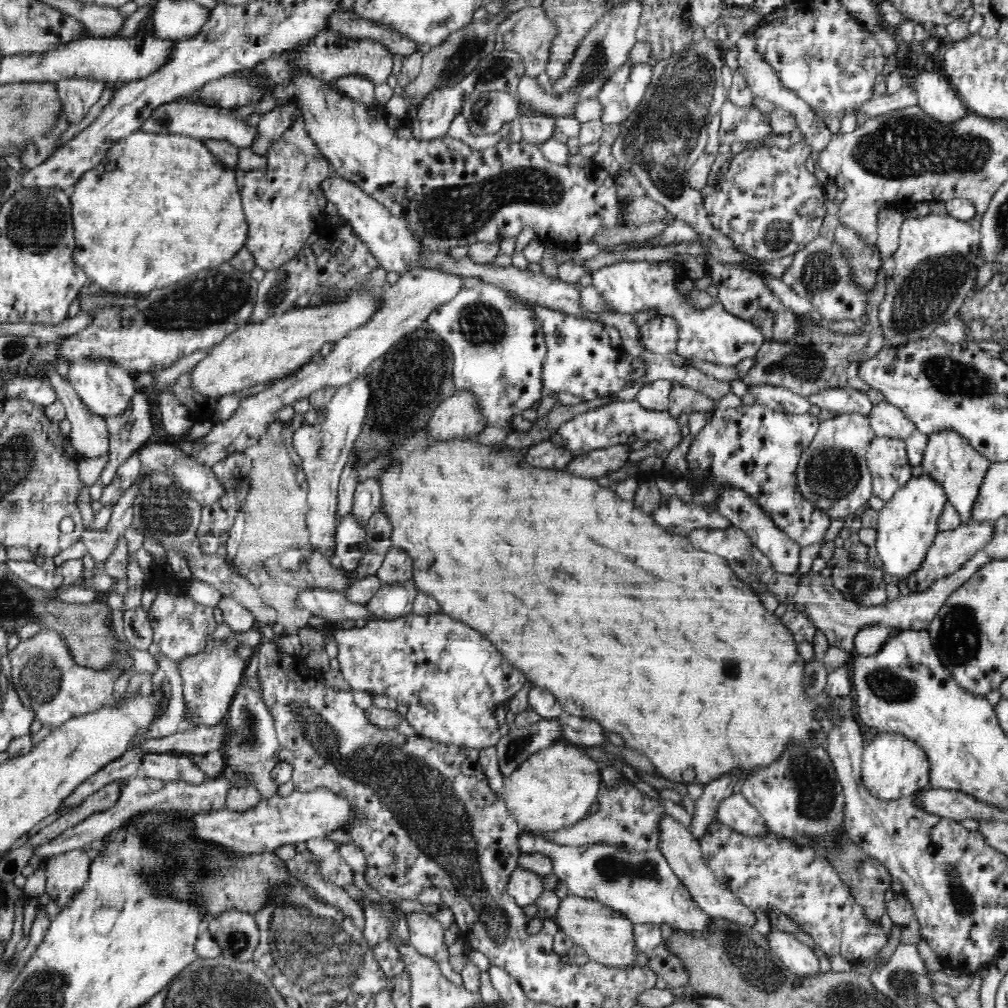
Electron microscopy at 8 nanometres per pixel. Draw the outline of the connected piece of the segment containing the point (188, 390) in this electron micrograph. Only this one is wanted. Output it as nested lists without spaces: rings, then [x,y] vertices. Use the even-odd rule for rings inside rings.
[[[184,372],[174,384],[174,393],[188,408],[193,423],[212,422],[217,417],[219,398],[212,398],[194,389],[192,373]]]

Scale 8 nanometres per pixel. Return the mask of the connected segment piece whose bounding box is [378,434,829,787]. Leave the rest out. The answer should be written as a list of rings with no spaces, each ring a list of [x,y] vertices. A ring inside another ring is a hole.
[[[416,434],[410,444],[390,450],[385,456],[392,460],[389,465],[392,468],[388,470],[387,467],[378,476],[382,485],[381,506],[394,523],[392,545],[404,547],[414,559],[412,579],[420,592],[432,595],[438,601],[443,614],[466,625],[470,624],[474,630],[486,634],[486,639],[502,652],[504,660],[522,671],[531,684],[549,691],[562,711],[572,716],[595,720],[604,730],[617,734],[629,748],[640,750],[657,768],[660,776],[686,785],[702,784],[705,787],[735,771],[742,772],[744,780],[750,772],[768,768],[770,764],[780,760],[782,754],[794,744],[808,746],[810,736],[810,748],[827,748],[829,737],[817,716],[821,705],[818,704],[818,697],[808,696],[806,692],[804,682],[808,662],[800,655],[794,634],[782,623],[781,618],[764,608],[752,586],[742,586],[742,580],[736,576],[736,572],[728,568],[727,560],[722,560],[720,555],[714,556],[710,552],[694,548],[689,537],[684,538],[685,535],[664,530],[652,515],[637,508],[633,501],[620,498],[609,487],[599,485],[596,479],[576,478],[569,472],[564,472],[565,469],[558,472],[552,469],[536,470],[524,460],[521,451],[516,449],[499,450],[496,444],[484,445],[470,438],[426,442],[424,436],[425,434]],[[728,578],[730,588],[704,588]]]

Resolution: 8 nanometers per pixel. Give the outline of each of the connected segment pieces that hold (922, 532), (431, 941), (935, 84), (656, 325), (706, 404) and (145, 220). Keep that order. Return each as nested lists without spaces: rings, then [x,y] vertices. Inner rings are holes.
[[[922,473],[894,492],[878,514],[876,548],[884,566],[884,573],[890,573],[900,582],[906,575],[918,568],[928,547],[938,534],[938,520],[948,503],[946,491],[932,475]]]
[[[414,911],[406,913],[405,918],[410,932],[410,944],[414,945],[422,955],[436,959],[444,976],[448,976],[448,980],[460,986],[462,984],[460,976],[452,970],[452,967],[450,968],[450,963],[448,964],[449,954],[443,941],[445,930],[442,928],[442,923],[434,918],[432,913]]]
[[[920,72],[911,81],[915,82],[917,105],[934,119],[951,123],[969,112],[943,72]]]
[[[654,317],[640,328],[640,344],[650,354],[676,350],[677,326],[672,319]]]
[[[672,382],[672,392],[670,392],[667,408],[672,418],[677,420],[680,414],[702,412],[708,409],[715,409],[714,399],[710,399],[704,393],[691,389],[688,386]]]
[[[134,132],[134,134],[130,134],[130,136],[125,139],[121,139],[113,148],[110,148],[110,151],[106,155],[106,159],[102,160],[100,164],[97,165],[96,168],[87,171],[80,181],[78,181],[71,189],[70,189],[71,202],[73,207],[72,220],[74,221],[74,229],[76,229],[76,244],[77,248],[74,250],[74,257],[76,257],[78,266],[80,266],[88,277],[88,280],[92,281],[92,283],[100,286],[101,289],[106,290],[106,292],[110,292],[112,294],[126,295],[127,293],[131,293],[133,295],[145,294],[150,292],[151,290],[158,290],[160,288],[164,288],[164,286],[170,286],[171,284],[176,284],[187,277],[194,276],[194,274],[199,274],[200,272],[209,270],[210,268],[217,268],[221,266],[221,264],[228,263],[231,258],[234,258],[245,247],[245,242],[248,239],[248,219],[246,218],[245,209],[243,208],[243,201],[240,189],[238,188],[237,183],[237,172],[234,169],[231,169],[227,165],[223,165],[214,154],[205,146],[204,142],[192,138],[190,136],[184,137],[183,135],[155,135],[150,132]]]

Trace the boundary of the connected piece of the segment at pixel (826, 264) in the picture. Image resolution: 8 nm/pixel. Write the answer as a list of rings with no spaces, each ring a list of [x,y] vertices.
[[[836,233],[825,234],[824,236],[815,236],[800,252],[793,255],[792,264],[789,270],[782,278],[784,283],[791,287],[798,296],[808,298],[810,306],[816,308],[816,312],[826,320],[826,322],[840,322],[840,320],[854,320],[858,322],[866,314],[869,306],[870,294],[866,292],[865,288],[857,282],[857,273],[853,270],[853,261],[850,260],[848,254],[848,247],[844,247],[838,239]]]

